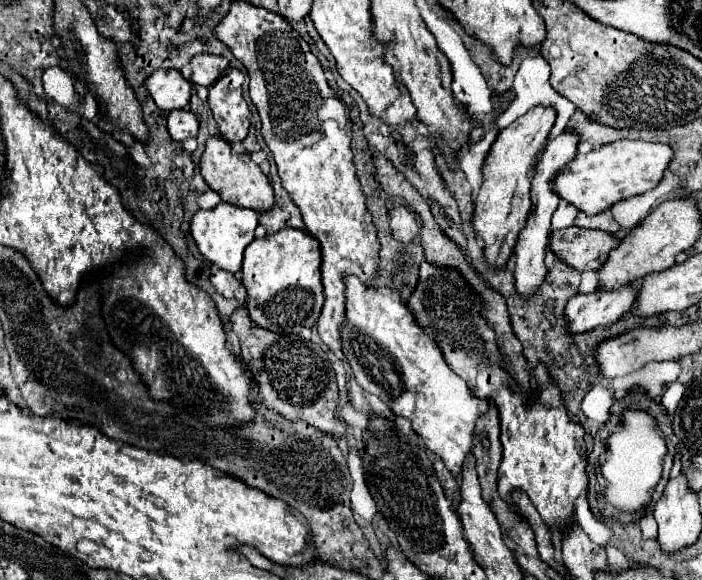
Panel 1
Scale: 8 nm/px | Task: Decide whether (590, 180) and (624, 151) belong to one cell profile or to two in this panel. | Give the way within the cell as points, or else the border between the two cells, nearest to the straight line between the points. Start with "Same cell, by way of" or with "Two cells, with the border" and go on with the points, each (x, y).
Same cell, by way of (607, 168)

